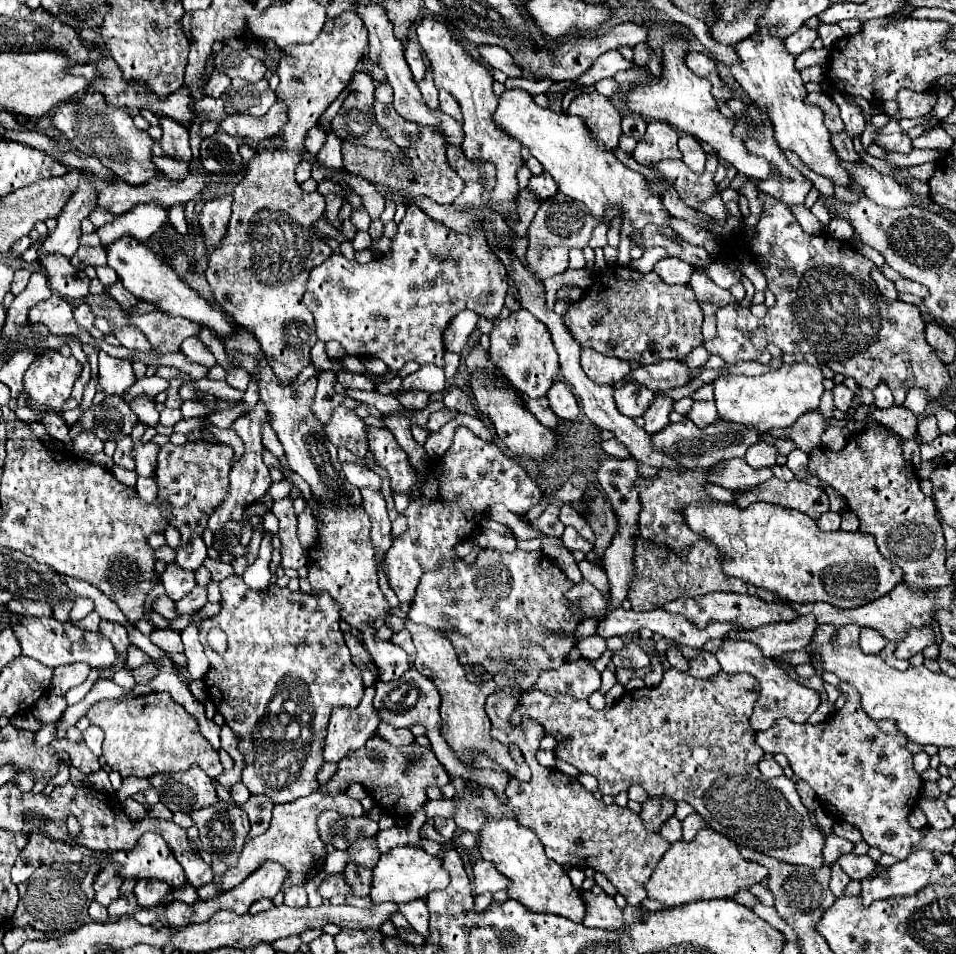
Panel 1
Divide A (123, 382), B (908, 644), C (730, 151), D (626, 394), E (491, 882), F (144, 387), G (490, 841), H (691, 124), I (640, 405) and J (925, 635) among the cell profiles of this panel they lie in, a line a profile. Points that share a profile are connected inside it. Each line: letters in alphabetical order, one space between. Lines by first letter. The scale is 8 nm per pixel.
A
B J
C H
D I
E
F
G

